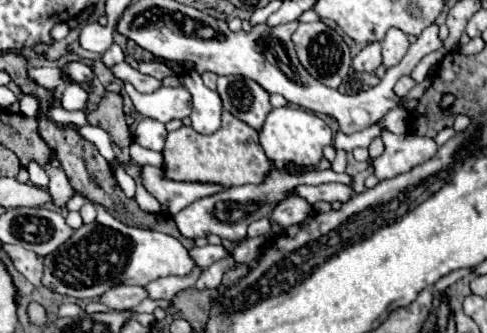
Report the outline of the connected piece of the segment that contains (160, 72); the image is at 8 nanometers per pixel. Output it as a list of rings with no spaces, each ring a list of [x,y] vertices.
[[[141,62],[141,64],[139,64],[139,72],[149,74],[149,76],[155,76],[157,80],[163,80],[165,76],[171,76],[171,74],[173,74],[173,72],[171,72],[165,64],[161,64],[161,62]]]

